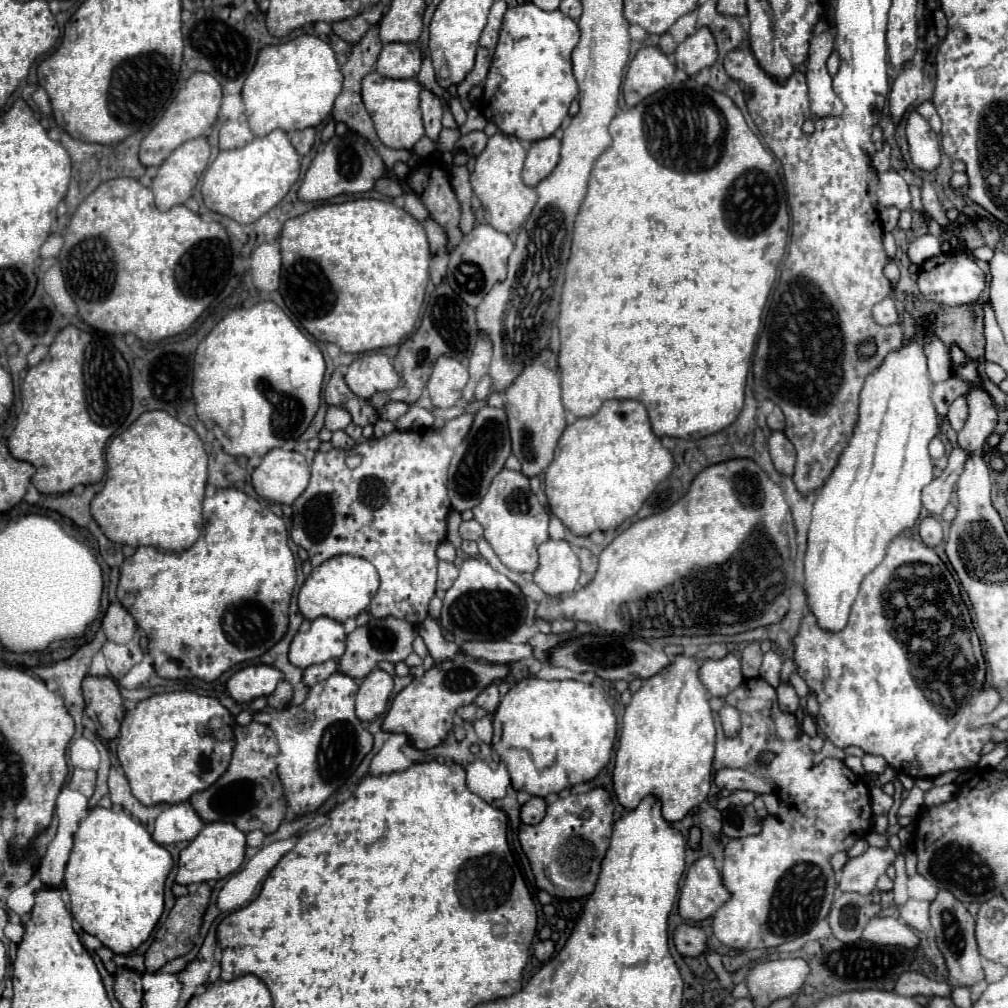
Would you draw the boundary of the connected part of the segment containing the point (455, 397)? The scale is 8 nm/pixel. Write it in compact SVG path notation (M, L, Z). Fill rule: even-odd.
M439 357L427 385L433 405L441 409L453 407L461 399L467 381L469 371L457 359Z

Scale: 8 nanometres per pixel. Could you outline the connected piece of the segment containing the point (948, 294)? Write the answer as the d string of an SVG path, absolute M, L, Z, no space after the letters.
M943 253L935 259L927 259L923 267L919 267L919 291L935 303L943 305L963 305L973 303L985 287L985 273L977 267L977 263L965 255Z

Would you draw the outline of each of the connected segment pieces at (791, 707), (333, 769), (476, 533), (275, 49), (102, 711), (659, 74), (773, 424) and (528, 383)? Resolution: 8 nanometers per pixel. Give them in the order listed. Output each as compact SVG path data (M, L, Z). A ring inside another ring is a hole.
M779 685L777 687L777 697L779 697L779 709L783 713L795 713L799 707L799 697L791 685Z
M337 671L329 679L311 685L301 705L279 711L275 723L271 723L279 741L279 777L295 815L317 811L371 751L373 737L355 717L355 695L355 679Z
M471 519L471 521L463 521L463 523L461 523L459 533L461 533L461 537L467 539L467 541L477 541L477 539L483 537L483 527L481 527L475 519Z
M301 35L289 43L263 47L241 93L253 135L263 137L277 127L287 133L317 127L331 115L341 83L343 75L331 45L315 35Z
M85 677L83 697L87 715L97 725L97 735L105 741L115 739L119 735L125 709L113 677Z
M641 47L633 61L629 63L625 81L623 81L623 97L627 107L635 107L647 95L667 87L673 79L675 65L669 57L657 47Z
M775 407L775 411L767 417L767 425L769 425L771 431L781 431L781 429L785 427L785 421L783 421L783 413L781 413L781 409Z
M549 347L547 351L539 351L535 363L523 367L523 371L515 377L515 381L505 389L505 411L509 419L509 433L513 455L523 459L523 473L527 477L539 475L547 469L553 459L557 441L565 429L565 409L561 403L561 379L557 369L557 353Z

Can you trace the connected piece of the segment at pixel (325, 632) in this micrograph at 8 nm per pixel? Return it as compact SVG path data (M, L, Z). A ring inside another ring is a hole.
M317 617L307 631L299 631L289 649L289 661L301 669L329 659L339 659L345 651L345 627L343 623Z

